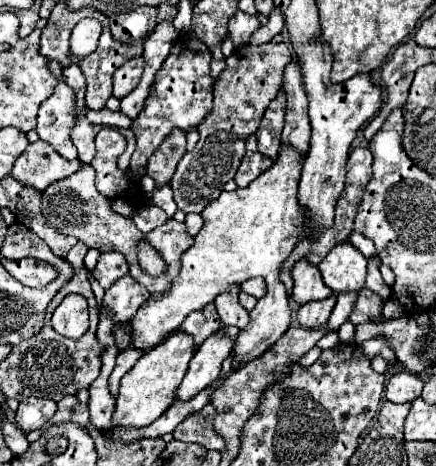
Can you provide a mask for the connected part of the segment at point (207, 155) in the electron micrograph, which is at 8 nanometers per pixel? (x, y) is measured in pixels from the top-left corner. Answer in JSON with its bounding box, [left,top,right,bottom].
[170,42,290,212]

